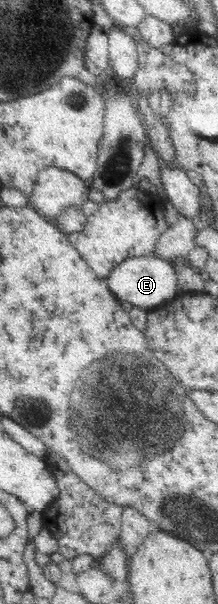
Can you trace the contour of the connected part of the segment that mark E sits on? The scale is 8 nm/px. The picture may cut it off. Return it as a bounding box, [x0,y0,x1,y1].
[105,254,181,312]

